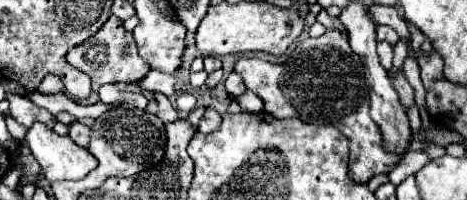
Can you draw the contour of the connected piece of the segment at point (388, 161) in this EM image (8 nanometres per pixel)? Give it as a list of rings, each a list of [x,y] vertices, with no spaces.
[[[327,29],[317,39],[301,41],[285,63],[243,57],[237,61],[235,71],[243,77],[247,89],[263,99],[269,115],[277,119],[293,117],[317,125],[335,125],[351,143],[349,177],[355,183],[367,183],[379,173],[391,173],[399,163],[399,155],[383,147],[381,129],[369,115],[371,99],[367,81],[361,73],[361,57],[353,53],[345,31]]]

